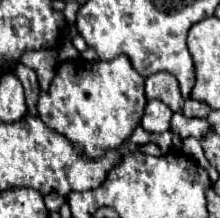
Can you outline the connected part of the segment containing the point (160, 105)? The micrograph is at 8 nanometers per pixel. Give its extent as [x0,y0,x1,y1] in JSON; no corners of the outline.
[142,99,174,133]

